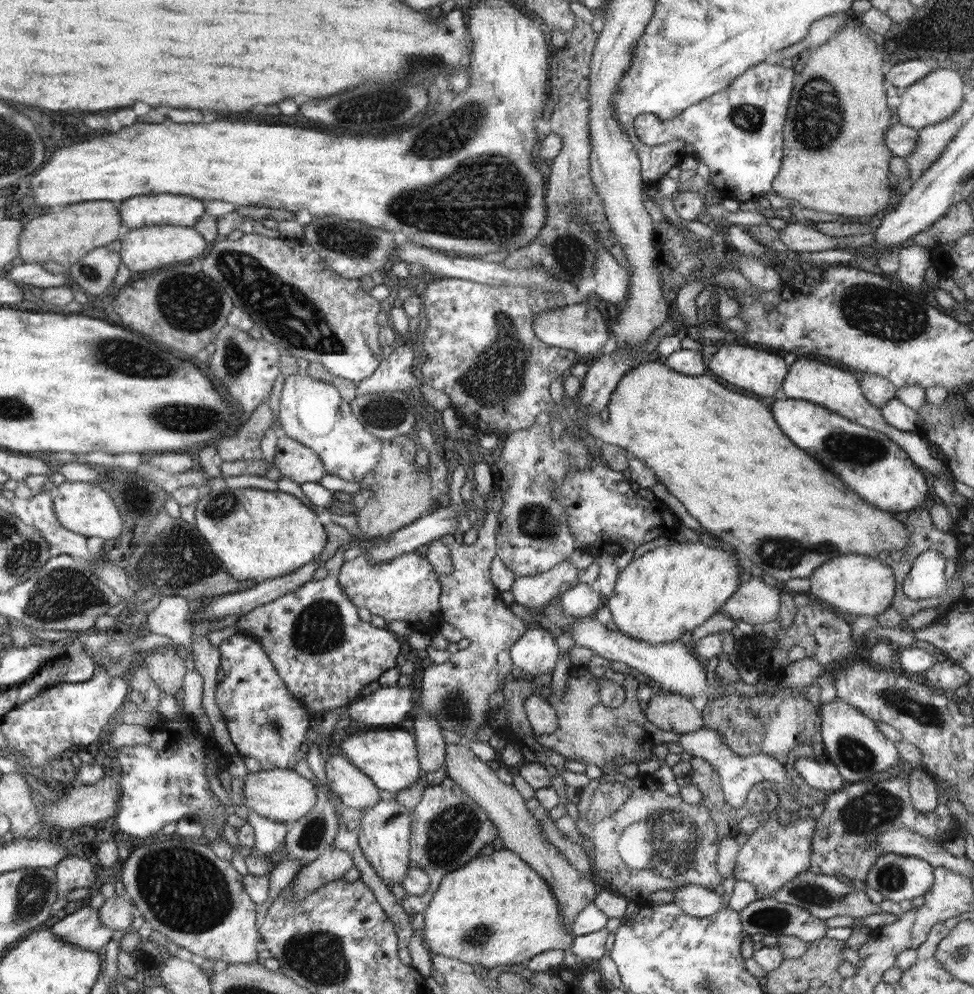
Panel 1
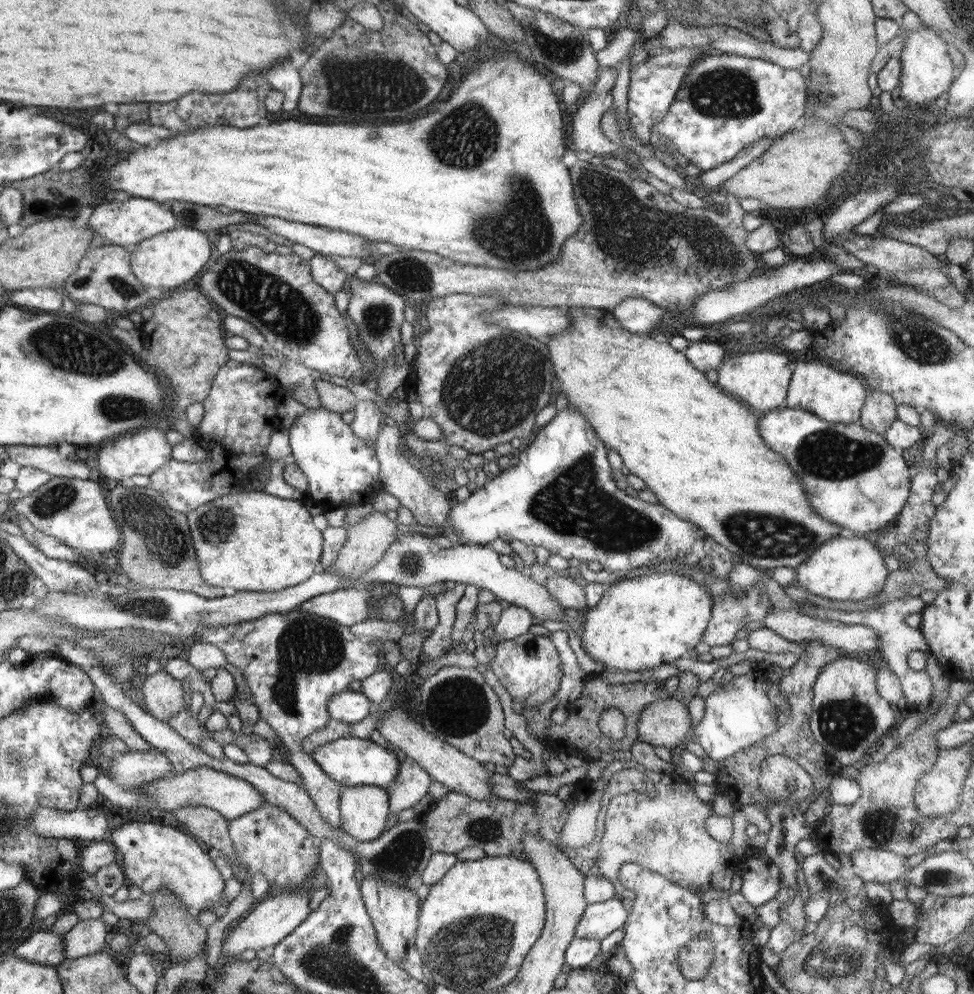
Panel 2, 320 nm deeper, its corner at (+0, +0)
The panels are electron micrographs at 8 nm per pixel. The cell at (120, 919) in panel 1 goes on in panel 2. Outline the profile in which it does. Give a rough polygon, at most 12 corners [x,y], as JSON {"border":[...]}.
{"border":[[101,918],[79,920],[63,934],[63,958],[107,949],[110,927]]}

